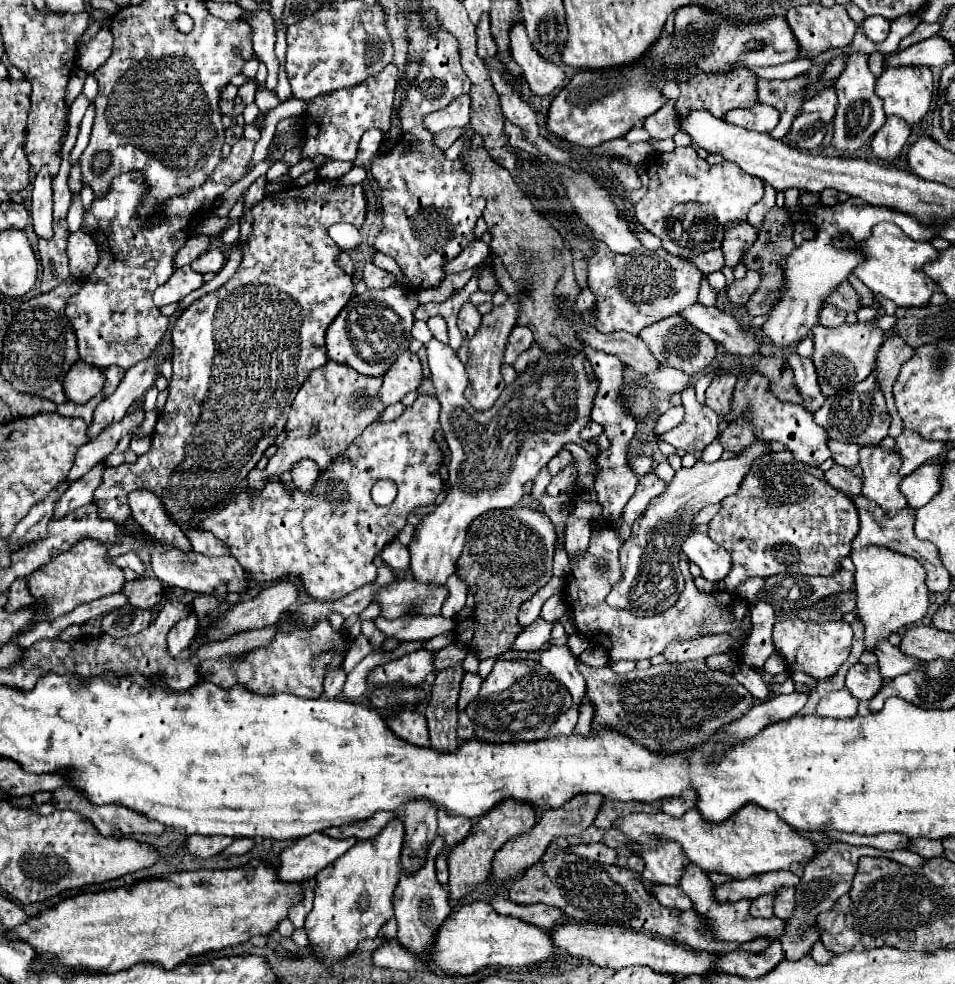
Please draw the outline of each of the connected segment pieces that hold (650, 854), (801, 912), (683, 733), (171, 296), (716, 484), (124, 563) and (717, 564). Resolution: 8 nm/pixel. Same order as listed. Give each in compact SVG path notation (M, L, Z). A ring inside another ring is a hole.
M640 843L628 845L630 849L636 849L638 855L642 855L646 867L642 873L642 881L648 891L652 891L654 885L678 885L680 875L684 875L684 867L688 865L688 857L684 855L682 847L678 843L668 843L664 847L644 847Z
M832 843L828 847L828 851L818 853L816 859L812 859L810 863L804 865L804 875L802 875L800 883L796 885L796 907L794 907L792 919L784 921L784 935L780 935L780 939L770 939L770 941L782 943L784 957L788 961L796 961L796 959L812 953L812 945L820 941L820 929L816 927L818 913L832 909L836 905L836 901L840 899L840 895L846 895L850 891L852 879L854 879L856 867L858 867L858 859L862 855L886 857L888 853L878 851L874 847L854 847L848 843Z
M576 657L576 665L580 667L580 673L586 679L588 685L588 699L592 699L592 707L596 707L596 715L592 719L594 729L602 727L614 727L618 731L624 731L628 737L640 741L644 747L656 751L656 753L676 753L690 747L696 747L698 743L712 737L718 729L734 723L742 715L754 707L754 697L748 693L744 685L740 685L734 675L724 673L720 669L712 669L706 665L706 659L696 659L688 663L662 663L658 667L650 669L634 669L632 673L618 675L610 667L590 667L582 663Z
M180 267L174 271L174 275L156 289L154 293L154 305L156 307L164 307L168 303L178 303L182 301L188 293L200 289L204 285L204 277L196 271L192 271L192 267Z
M756 439L740 455L728 461L722 459L714 463L696 461L694 467L680 469L666 487L666 491L654 497L648 503L646 511L632 525L632 535L620 549L620 563L622 563L622 573L636 573L636 577L624 575L606 597L608 605L614 609L628 609L634 615L644 615L644 617L674 607L684 589L684 577L678 567L680 543L684 541L684 535L692 531L694 515L700 513L704 507L718 505L724 497L734 495L740 483L744 481L744 475L748 475L748 471L752 469L750 465L756 459L772 453L770 445L772 443L760 443L760 439Z
M124 553L120 557L108 557L108 563L112 563L114 567L120 567L120 569L130 567L130 569L136 571L136 575L144 573L144 565L142 565L142 561L138 559L136 553Z
M692 531L682 543L682 551L692 563L696 563L702 569L702 575L708 581L722 581L732 569L732 559L728 551L712 543L712 539L704 533Z

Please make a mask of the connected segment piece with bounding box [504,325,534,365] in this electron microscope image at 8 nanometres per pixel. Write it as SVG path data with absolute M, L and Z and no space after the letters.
M516 325L510 333L510 339L508 339L508 347L506 347L506 353L504 353L504 365L512 365L520 353L528 351L530 345L532 345L532 331L528 327L520 327Z

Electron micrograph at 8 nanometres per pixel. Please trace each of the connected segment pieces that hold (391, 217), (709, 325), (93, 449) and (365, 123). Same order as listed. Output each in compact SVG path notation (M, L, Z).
M416 13L408 15L408 53L424 53L424 57L422 69L402 103L402 139L388 153L388 159L376 157L372 161L372 175L382 191L384 217L384 229L376 237L374 247L396 259L402 273L416 289L440 285L444 279L444 261L456 257L476 241L474 227L486 207L484 199L472 199L472 195L468 195L468 169L464 169L464 157L458 155L452 161L446 159L444 151L434 143L434 133L424 127L426 115L446 109L452 99L468 93L470 83L460 67L456 39L448 31L438 31L430 37L422 25L424 23Z
M694 303L692 307L684 309L678 313L684 321L688 321L692 327L704 331L710 335L716 343L722 343L726 351L738 357L752 357L760 353L760 341L752 331L744 331L738 321L716 309L716 307L706 307L702 303Z
M136 407L132 413L126 413L120 421L114 421L108 427L104 427L94 439L90 439L88 445L84 445L76 453L76 461L74 461L74 467L70 469L68 481L72 483L74 479L84 477L84 473L88 473L92 465L102 463L116 449L122 435L130 435L142 423L142 419L144 419L144 411Z
M394 63L384 67L372 79L358 83L356 87L346 87L340 91L332 91L332 95L320 95L320 99L310 99L306 105L306 113L302 117L302 143L300 160L314 159L316 155L326 155L328 159L354 161L358 143L364 131L380 129L388 131L392 125L392 105L394 105L394 89L398 83L398 69Z

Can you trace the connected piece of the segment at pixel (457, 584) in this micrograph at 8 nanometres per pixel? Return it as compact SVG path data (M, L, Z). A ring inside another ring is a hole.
M452 575L452 577L448 579L446 589L448 589L448 599L444 601L444 607L442 607L440 613L442 613L444 617L454 617L454 615L464 607L468 589L466 589L466 585L464 585L456 575Z

